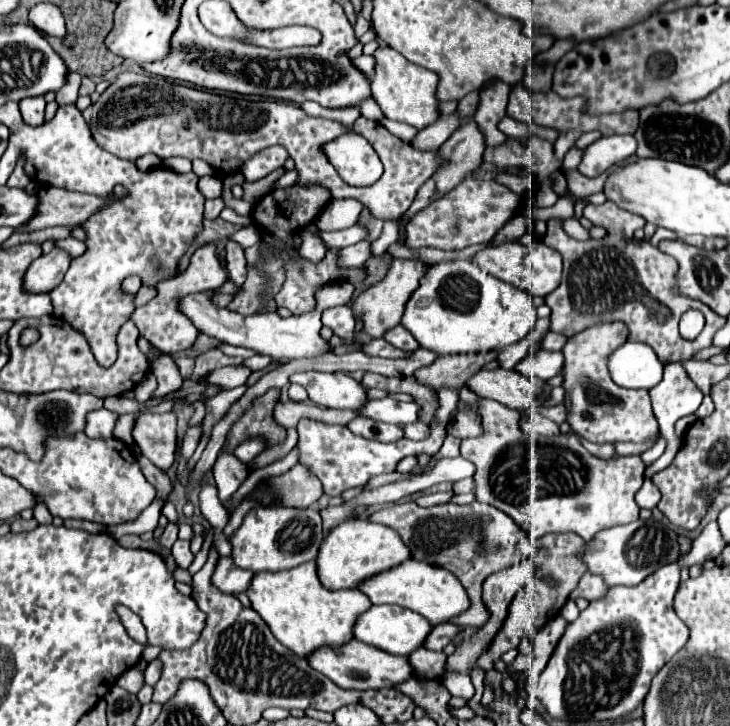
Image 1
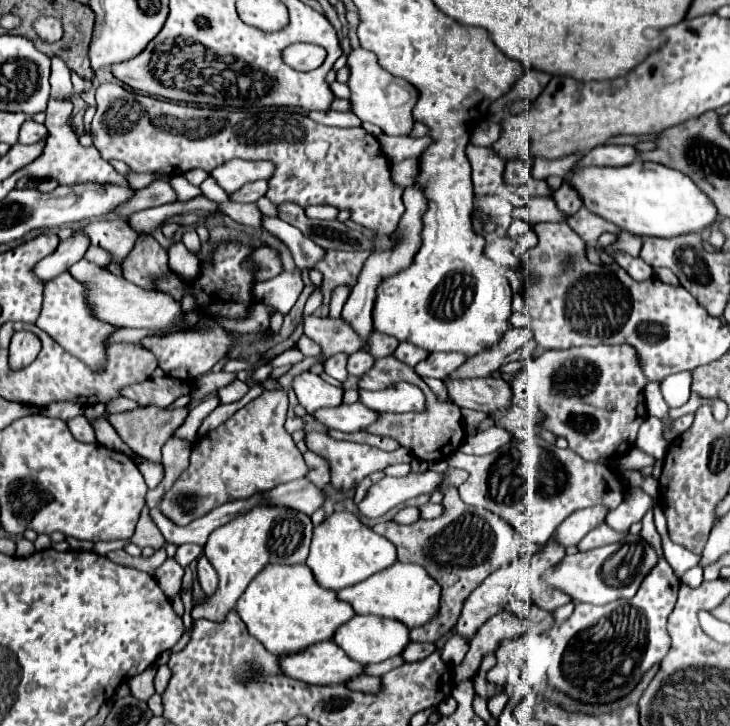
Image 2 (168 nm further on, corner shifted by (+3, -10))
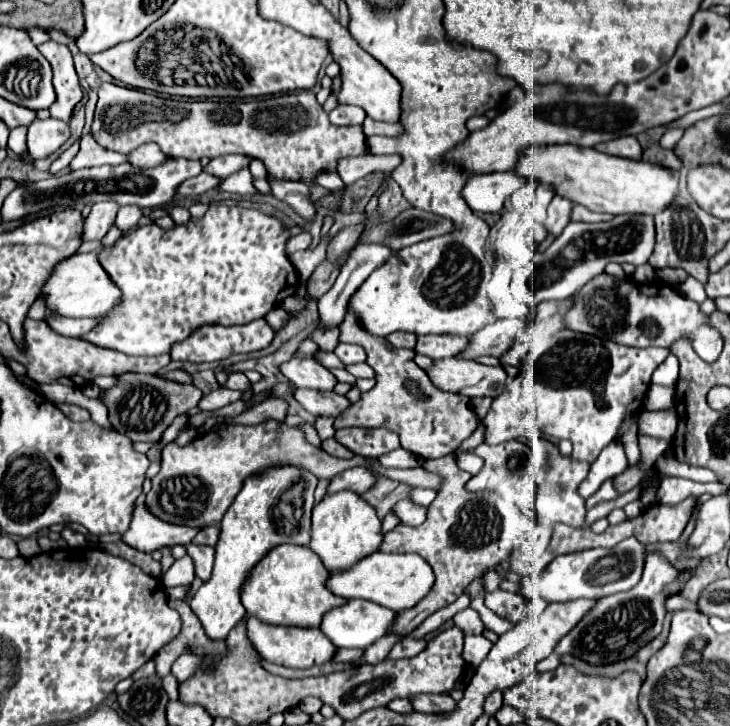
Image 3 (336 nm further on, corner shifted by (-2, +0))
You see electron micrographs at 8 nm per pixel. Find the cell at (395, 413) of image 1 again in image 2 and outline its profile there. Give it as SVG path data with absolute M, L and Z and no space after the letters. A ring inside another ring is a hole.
M357 402L351 406L343 404L331 410L317 410L313 416L327 428L335 428L341 432L359 432L371 426L379 418L379 412Z

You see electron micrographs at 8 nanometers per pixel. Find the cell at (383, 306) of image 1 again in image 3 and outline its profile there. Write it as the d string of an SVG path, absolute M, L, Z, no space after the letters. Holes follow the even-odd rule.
M392 332L392 336L388 336L388 342L394 348L410 348L410 350L414 350L416 336L412 336L412 332Z

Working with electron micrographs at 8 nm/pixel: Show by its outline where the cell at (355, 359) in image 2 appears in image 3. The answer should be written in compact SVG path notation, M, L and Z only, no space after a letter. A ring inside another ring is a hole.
M338 344L334 354L344 362L344 364L358 364L358 362L366 362L366 352L364 348L356 346L356 344Z

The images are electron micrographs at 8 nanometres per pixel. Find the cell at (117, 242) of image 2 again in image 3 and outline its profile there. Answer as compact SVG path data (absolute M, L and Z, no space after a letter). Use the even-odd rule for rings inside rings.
M134 204L132 206L122 206L118 216L116 216L116 226L126 232L126 230L134 228L140 218L142 218L142 208L140 206L134 206Z

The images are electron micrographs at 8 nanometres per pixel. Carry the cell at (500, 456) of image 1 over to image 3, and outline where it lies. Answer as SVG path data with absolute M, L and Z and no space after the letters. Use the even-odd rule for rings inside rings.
M510 440L498 446L480 444L474 454L484 460L482 470L472 476L468 482L470 492L480 490L494 490L502 498L514 502L524 514L536 516L538 526L542 528L542 538L550 538L550 524L562 522L572 528L582 528L586 522L586 512L582 512L582 498L578 496L578 484L588 476L590 466L584 462L574 462L570 456L560 456L558 446L550 444L548 440L540 440L540 446L530 446L518 440ZM536 484L536 486L534 486ZM556 486L562 486L564 492L556 494Z

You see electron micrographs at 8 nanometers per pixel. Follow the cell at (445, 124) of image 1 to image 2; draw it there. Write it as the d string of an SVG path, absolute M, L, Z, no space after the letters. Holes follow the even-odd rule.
M407 158L403 162L393 164L395 170L395 180L403 182L403 186L411 186L419 174L419 158Z

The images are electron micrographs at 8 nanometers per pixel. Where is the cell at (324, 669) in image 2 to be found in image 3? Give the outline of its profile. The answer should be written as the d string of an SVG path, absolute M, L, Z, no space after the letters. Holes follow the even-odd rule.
M246 614L244 618L246 618L246 634L248 634L252 646L256 648L256 652L262 658L266 658L272 664L280 664L280 666L288 666L288 668L310 668L310 666L330 662L336 652L334 644L326 636L322 636L322 632L318 628L274 626L274 624L260 622L252 614Z

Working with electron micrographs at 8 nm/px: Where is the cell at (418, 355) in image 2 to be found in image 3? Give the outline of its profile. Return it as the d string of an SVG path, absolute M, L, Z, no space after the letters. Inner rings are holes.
M454 334L418 336L416 352L426 354L432 360L440 360L440 358L450 358L450 356L462 354L468 344L470 344L470 336L454 336Z

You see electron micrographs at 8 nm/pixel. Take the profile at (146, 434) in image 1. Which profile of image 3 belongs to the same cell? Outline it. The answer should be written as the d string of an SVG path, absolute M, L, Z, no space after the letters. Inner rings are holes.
M122 372L118 374L118 384L104 390L102 402L108 408L108 420L112 430L124 434L132 442L158 442L164 430L172 424L172 420L184 414L190 408L196 408L202 398L202 392L194 384L180 384L156 374L140 374L140 372Z

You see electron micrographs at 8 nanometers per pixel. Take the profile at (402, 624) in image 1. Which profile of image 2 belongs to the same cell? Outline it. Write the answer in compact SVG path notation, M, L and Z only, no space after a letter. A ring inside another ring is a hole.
M355 616L351 618L351 622L343 624L333 642L337 642L339 648L345 650L345 654L349 658L353 658L355 662L365 662L365 664L377 664L383 660L389 660L393 656L403 654L403 650L407 648L407 644L411 642L409 638L409 628L403 626L403 622L393 620L393 618L383 618L383 616Z

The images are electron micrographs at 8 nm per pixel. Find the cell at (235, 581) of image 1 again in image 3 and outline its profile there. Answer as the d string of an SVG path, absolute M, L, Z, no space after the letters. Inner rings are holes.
M188 544L186 546L186 554L194 560L194 568L196 568L196 576L206 582L212 574L212 566L214 566L214 548L212 546L198 546L198 544Z

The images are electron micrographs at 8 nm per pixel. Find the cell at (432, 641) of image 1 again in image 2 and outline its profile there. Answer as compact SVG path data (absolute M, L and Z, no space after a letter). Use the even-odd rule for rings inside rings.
M411 642L409 648L403 652L403 658L405 658L405 662L417 662L433 652L435 652L435 644L431 644L431 642Z

